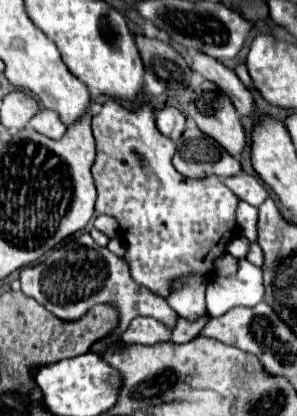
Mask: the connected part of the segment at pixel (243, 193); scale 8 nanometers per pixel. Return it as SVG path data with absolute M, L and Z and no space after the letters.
M246 172L238 174L238 176L230 176L224 180L224 184L240 198L240 200L246 200L248 204L252 206L260 206L270 194L268 190L264 188L264 184L256 178L256 176L250 176Z

